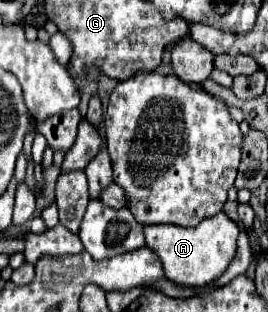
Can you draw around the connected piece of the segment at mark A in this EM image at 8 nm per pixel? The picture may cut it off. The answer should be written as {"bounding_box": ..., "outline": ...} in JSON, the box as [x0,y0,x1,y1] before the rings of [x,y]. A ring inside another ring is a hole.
{"bounding_box":[145,211,239,287],"outline":[[[223,211],[205,219],[197,227],[179,227],[179,225],[155,225],[145,227],[145,247],[149,247],[161,261],[163,273],[169,281],[177,285],[201,287],[217,279],[227,265],[231,263],[237,249],[239,227]]]}

